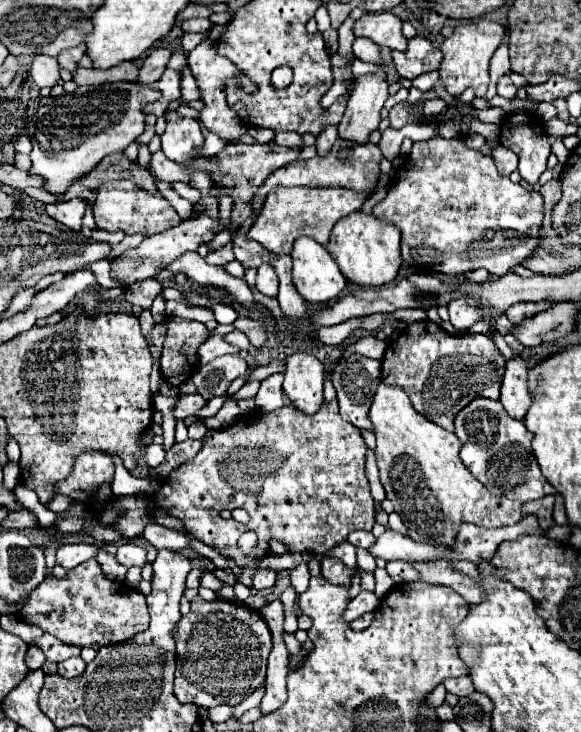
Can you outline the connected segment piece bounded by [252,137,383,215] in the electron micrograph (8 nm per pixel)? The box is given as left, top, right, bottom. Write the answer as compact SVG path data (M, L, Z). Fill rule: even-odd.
M339 137L327 155L323 155L323 157L317 155L313 159L307 159L307 161L293 161L289 165L275 169L265 179L265 183L257 189L257 193L253 197L253 215L257 215L261 211L265 197L269 195L269 191L273 191L277 187L297 187L297 185L331 187L331 185L341 185L341 187L349 187L349 189L357 189L357 191L373 191L375 183L377 183L377 175L379 175L381 157L383 155L381 155L379 147L373 145L373 143L357 143L357 141L349 141L349 139Z

